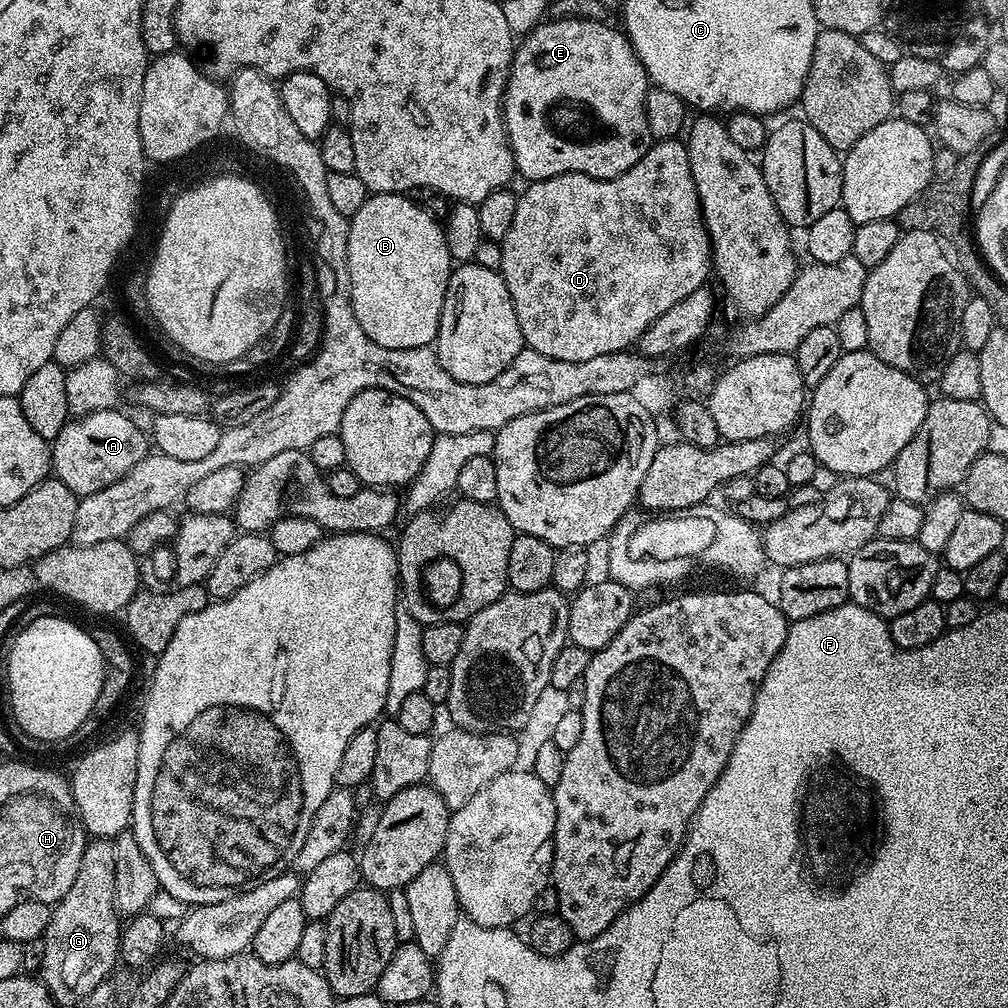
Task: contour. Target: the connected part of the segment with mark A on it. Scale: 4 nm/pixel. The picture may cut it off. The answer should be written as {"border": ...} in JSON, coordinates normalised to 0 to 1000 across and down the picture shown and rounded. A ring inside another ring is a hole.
{"border":[[[101,407],[100,409],[90,409],[84,413],[76,413],[68,416],[66,421],[62,423],[56,437],[50,440],[50,464],[55,475],[61,476],[75,493],[88,492],[121,474],[132,462],[148,451],[149,437],[143,429],[127,413],[122,413],[119,407]]]}

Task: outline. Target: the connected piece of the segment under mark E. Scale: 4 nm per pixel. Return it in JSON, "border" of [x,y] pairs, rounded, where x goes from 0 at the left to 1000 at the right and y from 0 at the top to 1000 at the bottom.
{"border":[[[551,19],[533,24],[524,35],[515,41],[508,58],[508,70],[504,72],[504,84],[500,90],[498,106],[500,108],[500,128],[504,134],[504,144],[510,153],[512,170],[517,176],[520,174],[521,180],[524,181],[550,177],[554,173],[562,173],[563,171],[576,171],[594,179],[608,179],[613,173],[625,169],[625,165],[629,165],[629,161],[633,161],[633,157],[637,157],[637,153],[641,153],[641,149],[648,142],[639,108],[645,86],[643,71],[631,57],[631,52],[627,49],[622,35],[614,27],[611,27],[612,29],[606,28],[606,23],[594,20]]]}

